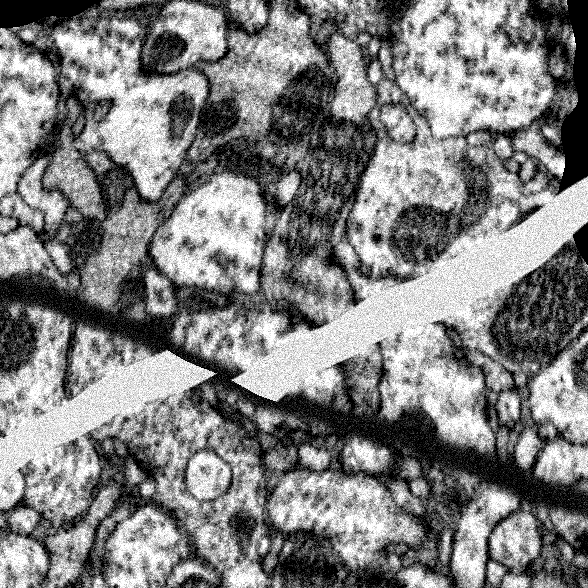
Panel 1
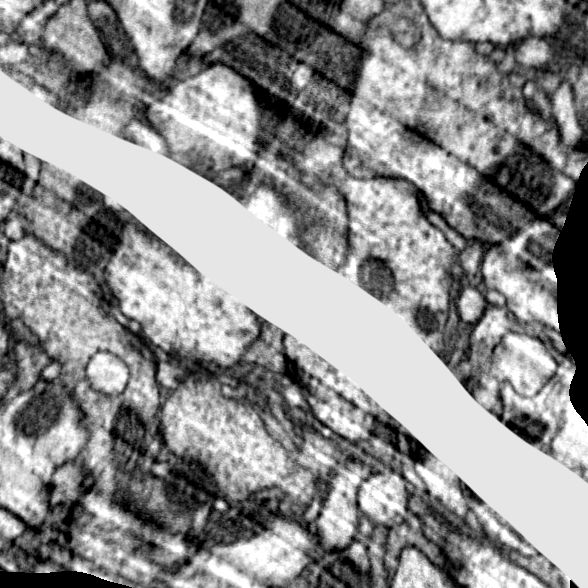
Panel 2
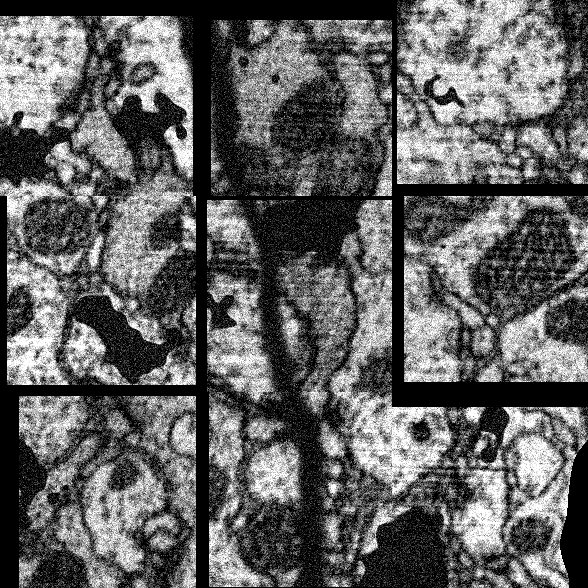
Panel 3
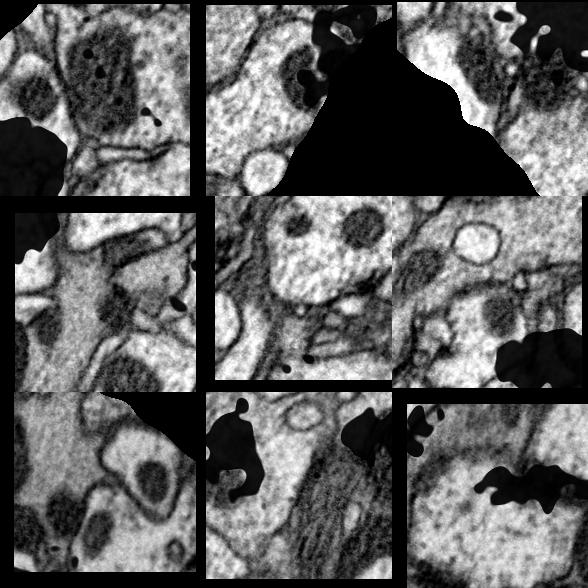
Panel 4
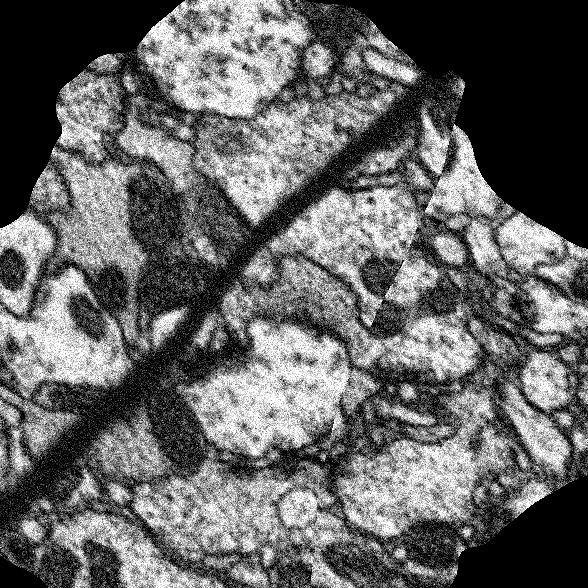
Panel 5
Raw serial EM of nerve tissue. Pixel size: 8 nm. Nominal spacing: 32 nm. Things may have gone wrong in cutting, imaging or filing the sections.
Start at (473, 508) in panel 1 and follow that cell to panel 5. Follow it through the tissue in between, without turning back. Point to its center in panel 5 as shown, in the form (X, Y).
(549, 450)

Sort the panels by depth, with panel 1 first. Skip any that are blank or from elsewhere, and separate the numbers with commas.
1, 3, 4, 2, 5

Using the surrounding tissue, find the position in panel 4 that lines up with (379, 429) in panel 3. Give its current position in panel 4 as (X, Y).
(326, 267)

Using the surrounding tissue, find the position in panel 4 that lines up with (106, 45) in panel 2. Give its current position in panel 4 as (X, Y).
(128, 260)

